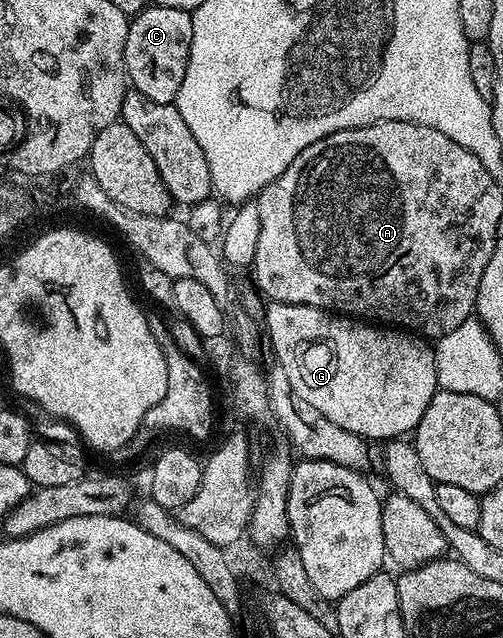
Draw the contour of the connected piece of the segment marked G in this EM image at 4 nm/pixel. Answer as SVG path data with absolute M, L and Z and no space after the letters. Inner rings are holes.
M271 302L266 306L268 307L266 339L267 336L271 339L271 348L275 351L276 358L279 359L276 360L278 367L285 370L285 378L289 378L291 390L301 398L301 402L309 402L309 406L314 406L320 414L325 414L325 418L329 418L329 422L333 422L336 426L341 426L344 430L349 430L353 434L362 436L368 442L374 442L374 440L386 442L414 433L415 427L421 422L421 414L425 414L425 406L429 406L433 394L440 391L437 382L437 370L435 369L435 350L424 337L413 332L400 330L394 326L380 326L375 322L364 322L358 318L326 312L323 308L314 308L304 304Z

